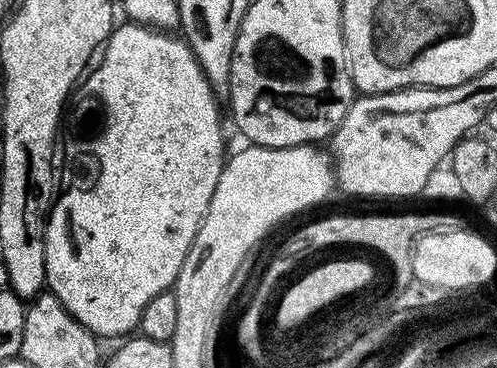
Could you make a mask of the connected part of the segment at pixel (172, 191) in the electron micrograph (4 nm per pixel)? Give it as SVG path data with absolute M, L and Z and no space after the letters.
M123 23L123 26L112 28L111 36L107 38L102 48L107 53L107 61L103 61L103 69L95 73L95 89L103 93L103 101L107 101L107 133L102 133L99 141L85 143L75 148L75 227L63 231L63 235L45 235L51 240L51 269L47 273L47 283L73 283L73 285L55 285L49 290L96 338L119 337L130 334L141 319L141 311L153 295L168 292L174 286L177 275L181 271L179 253L187 253L207 214L209 203L213 199L213 191L217 187L217 179L223 170L225 152L223 153L223 121L219 118L220 102L215 92L209 87L197 59L187 42L167 31L148 29L146 25Z

